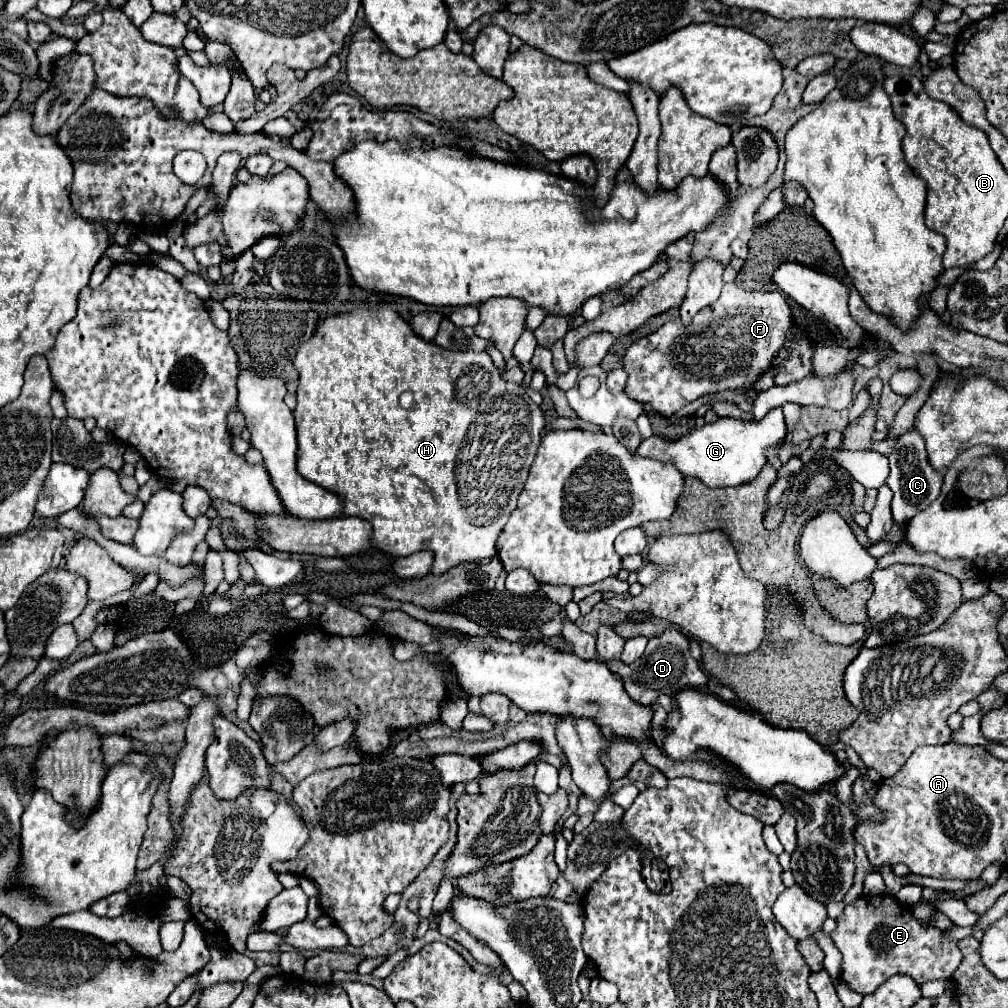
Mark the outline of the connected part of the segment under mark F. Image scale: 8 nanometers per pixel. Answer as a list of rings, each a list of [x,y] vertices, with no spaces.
[[[724,284],[722,296],[710,308],[700,310],[688,328],[680,328],[680,318],[664,324],[654,334],[634,342],[624,356],[624,370],[628,372],[626,394],[632,400],[650,404],[662,416],[676,414],[682,406],[694,402],[704,394],[722,390],[736,390],[752,386],[768,368],[768,360],[778,354],[784,342],[784,328],[792,320],[792,300],[778,290],[772,292],[744,292],[736,284]]]

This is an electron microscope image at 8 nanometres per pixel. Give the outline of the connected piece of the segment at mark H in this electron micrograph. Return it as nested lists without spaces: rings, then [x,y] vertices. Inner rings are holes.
[[[362,304],[358,306],[354,312],[350,314],[340,314],[340,316],[334,316],[334,318],[326,318],[316,334],[304,342],[298,352],[296,352],[296,358],[294,358],[294,366],[296,370],[300,372],[300,378],[298,378],[298,404],[294,408],[294,418],[296,418],[296,432],[298,432],[298,452],[296,452],[296,470],[302,478],[306,478],[308,482],[314,482],[318,486],[322,486],[324,490],[340,496],[344,500],[342,504],[342,516],[358,516],[366,522],[372,524],[372,546],[384,554],[390,554],[390,556],[408,556],[408,554],[414,554],[414,552],[420,552],[420,550],[430,550],[434,554],[434,562],[432,562],[432,574],[444,574],[448,568],[454,568],[458,564],[464,564],[464,562],[484,562],[484,560],[492,560],[496,556],[496,540],[498,540],[498,534],[502,532],[502,528],[506,526],[510,514],[514,512],[516,508],[516,500],[518,500],[518,494],[522,492],[524,484],[526,484],[526,478],[528,478],[528,470],[534,462],[534,456],[536,456],[536,448],[540,444],[540,438],[542,438],[542,430],[544,430],[544,412],[526,396],[524,388],[518,386],[518,384],[512,384],[512,382],[506,382],[502,380],[500,372],[496,370],[492,358],[486,354],[486,352],[452,352],[452,350],[442,350],[442,348],[436,348],[436,344],[432,342],[424,342],[420,340],[408,322],[404,322],[400,318],[398,312],[394,312],[390,308],[390,304]]]

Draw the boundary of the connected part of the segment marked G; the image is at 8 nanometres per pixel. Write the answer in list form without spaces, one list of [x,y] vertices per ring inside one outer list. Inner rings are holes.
[[[770,410],[760,422],[744,422],[734,418],[718,418],[712,424],[704,424],[702,428],[694,428],[690,434],[678,440],[666,440],[660,436],[650,436],[642,441],[637,453],[660,462],[674,464],[684,478],[696,476],[708,488],[726,488],[738,486],[758,476],[760,468],[768,462],[764,450],[778,444],[786,438],[784,414],[782,410]]]

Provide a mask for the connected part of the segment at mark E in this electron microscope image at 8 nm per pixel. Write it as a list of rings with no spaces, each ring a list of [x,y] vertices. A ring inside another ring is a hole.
[[[862,894],[856,902],[848,904],[830,938],[842,954],[838,982],[862,996],[872,994],[894,974],[908,974],[918,986],[928,980],[948,980],[962,962],[958,946],[948,942],[944,932],[922,926],[910,908],[896,904],[894,898],[886,894]]]

